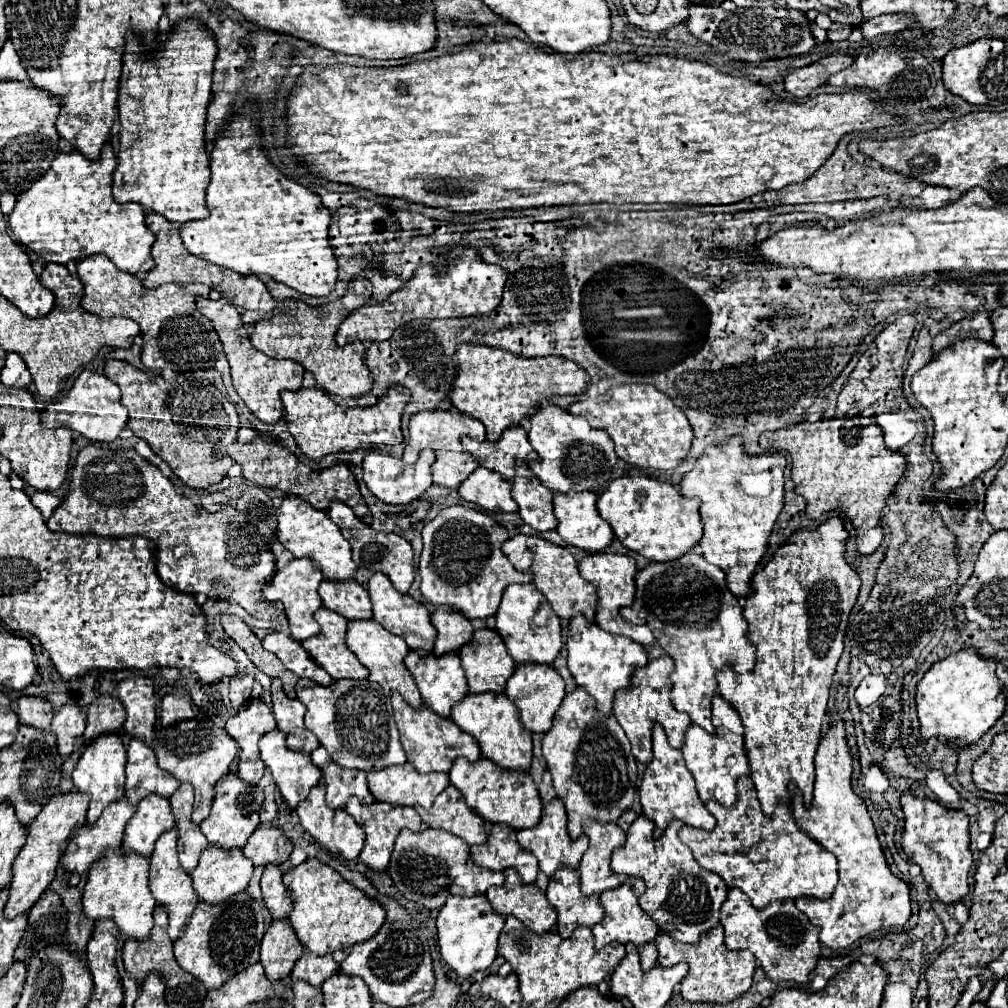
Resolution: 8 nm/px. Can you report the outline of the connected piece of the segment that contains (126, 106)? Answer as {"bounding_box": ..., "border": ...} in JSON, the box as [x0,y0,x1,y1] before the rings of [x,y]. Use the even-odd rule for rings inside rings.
{"bounding_box":[112,21,218,225],"border":[[[186,21],[176,25],[176,31],[172,29],[168,39],[158,45],[158,51],[152,55],[156,61],[144,59],[146,57],[144,51],[146,49],[140,47],[136,37],[128,35],[124,67],[118,87],[120,155],[118,155],[118,167],[114,171],[112,195],[118,203],[126,201],[140,203],[144,209],[150,209],[178,225],[184,225],[192,219],[206,219],[210,213],[206,207],[206,187],[210,183],[210,167],[204,143],[204,123],[212,95],[212,69],[218,51],[216,41],[200,23]],[[132,99],[140,99],[140,105],[132,105]]]}

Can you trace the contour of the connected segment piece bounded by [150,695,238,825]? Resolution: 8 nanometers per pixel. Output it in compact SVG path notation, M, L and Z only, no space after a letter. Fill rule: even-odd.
M166 695L160 701L158 725L150 747L156 753L160 769L168 771L180 783L190 783L194 787L192 823L200 825L210 813L210 801L214 795L216 781L230 771L230 763L238 755L236 741L224 729L210 725L210 719L202 717L188 697Z

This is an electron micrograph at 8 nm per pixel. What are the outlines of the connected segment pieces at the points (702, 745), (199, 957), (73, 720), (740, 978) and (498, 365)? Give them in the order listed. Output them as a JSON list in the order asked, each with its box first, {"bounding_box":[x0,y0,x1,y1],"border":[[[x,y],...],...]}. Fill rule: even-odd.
[{"bounding_box":[682,695,748,805],"border":[[[720,695],[712,699],[712,711],[714,711],[714,727],[716,733],[710,735],[704,729],[690,725],[686,731],[686,739],[682,745],[684,761],[690,773],[696,779],[696,789],[700,799],[706,801],[718,801],[722,805],[734,805],[738,801],[738,791],[736,791],[736,781],[742,775],[748,773],[748,755],[744,749],[744,727],[738,717],[738,713],[726,703]]]},{"bounding_box":[174,869,270,989],"border":[[[256,869],[256,875],[250,881],[252,895],[248,891],[242,891],[220,905],[198,903],[186,931],[178,941],[174,941],[174,957],[178,965],[186,973],[200,979],[206,989],[220,989],[236,973],[242,973],[246,967],[258,963],[260,941],[270,921],[268,909],[262,903],[258,879],[260,869]]]},{"bounding_box":[50,705,86,759],"border":[[[64,705],[58,709],[50,729],[56,735],[56,747],[60,751],[60,757],[66,759],[70,753],[82,747],[84,727],[86,727],[86,715],[82,715],[76,705]]]},{"bounding_box":[656,925,756,1005],"border":[[[716,925],[714,929],[706,931],[696,945],[686,945],[672,941],[666,933],[660,933],[656,939],[658,945],[658,965],[662,967],[672,967],[680,961],[686,961],[690,971],[680,983],[680,993],[686,1001],[690,1003],[716,1003],[716,1005],[726,1005],[744,995],[754,977],[756,969],[756,957],[750,951],[730,951],[724,945],[724,929],[722,925]]]},{"bounding_box":[450,343,590,441],"border":[[[474,343],[460,345],[454,357],[458,373],[450,401],[460,413],[484,423],[488,441],[498,441],[504,429],[516,427],[524,417],[528,417],[530,409],[538,407],[538,401],[554,395],[582,395],[590,379],[584,369],[564,357],[524,359],[502,349]]]}]

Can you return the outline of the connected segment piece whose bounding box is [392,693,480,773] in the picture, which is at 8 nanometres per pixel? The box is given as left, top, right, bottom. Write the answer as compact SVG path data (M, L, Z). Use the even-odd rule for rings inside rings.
M398 693L392 695L392 709L394 709L394 721L398 725L400 731L400 741L402 747L406 751L408 763L414 765L416 771L420 773L448 773L454 765L454 759L462 757L470 763L480 759L480 749L478 743L472 735L460 731L450 719L438 717L436 713L432 713L426 705L422 705L420 709L412 709Z

